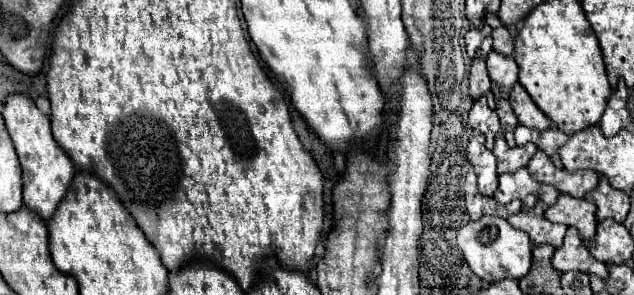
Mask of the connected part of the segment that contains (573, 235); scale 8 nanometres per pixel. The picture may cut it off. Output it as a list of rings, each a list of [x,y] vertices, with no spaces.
[[[568,227],[566,237],[564,237],[564,245],[560,249],[556,249],[554,257],[552,257],[552,267],[560,273],[566,271],[582,271],[582,273],[590,273],[590,275],[598,275],[602,279],[608,277],[608,269],[604,263],[596,261],[590,251],[586,249],[584,241],[580,239],[580,235],[576,233],[576,227]]]

